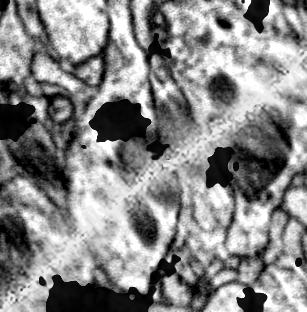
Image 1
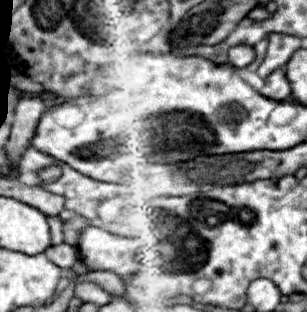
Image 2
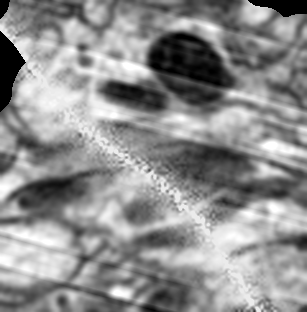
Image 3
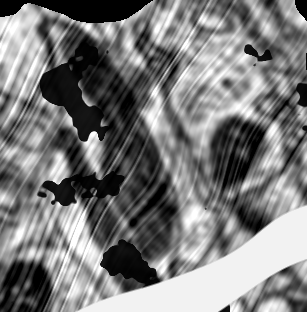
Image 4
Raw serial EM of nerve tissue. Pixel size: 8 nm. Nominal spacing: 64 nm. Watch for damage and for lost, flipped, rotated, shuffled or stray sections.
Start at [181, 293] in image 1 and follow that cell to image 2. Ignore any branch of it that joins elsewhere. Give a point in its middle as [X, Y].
[50, 175]

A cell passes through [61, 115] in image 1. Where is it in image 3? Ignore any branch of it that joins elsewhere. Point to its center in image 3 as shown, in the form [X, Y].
[126, 270]

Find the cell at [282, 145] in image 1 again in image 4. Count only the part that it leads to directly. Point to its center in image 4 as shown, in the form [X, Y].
[219, 76]

